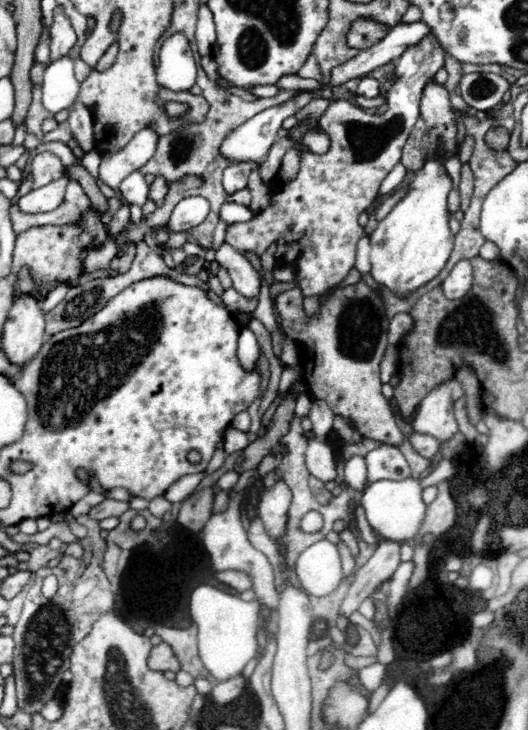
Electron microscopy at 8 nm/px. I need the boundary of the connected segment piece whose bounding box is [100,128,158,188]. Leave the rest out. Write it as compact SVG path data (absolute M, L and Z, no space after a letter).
M152 128L140 130L120 152L102 156L100 180L104 180L112 188L118 188L118 184L128 174L140 170L154 156L156 144L158 144L158 134Z

